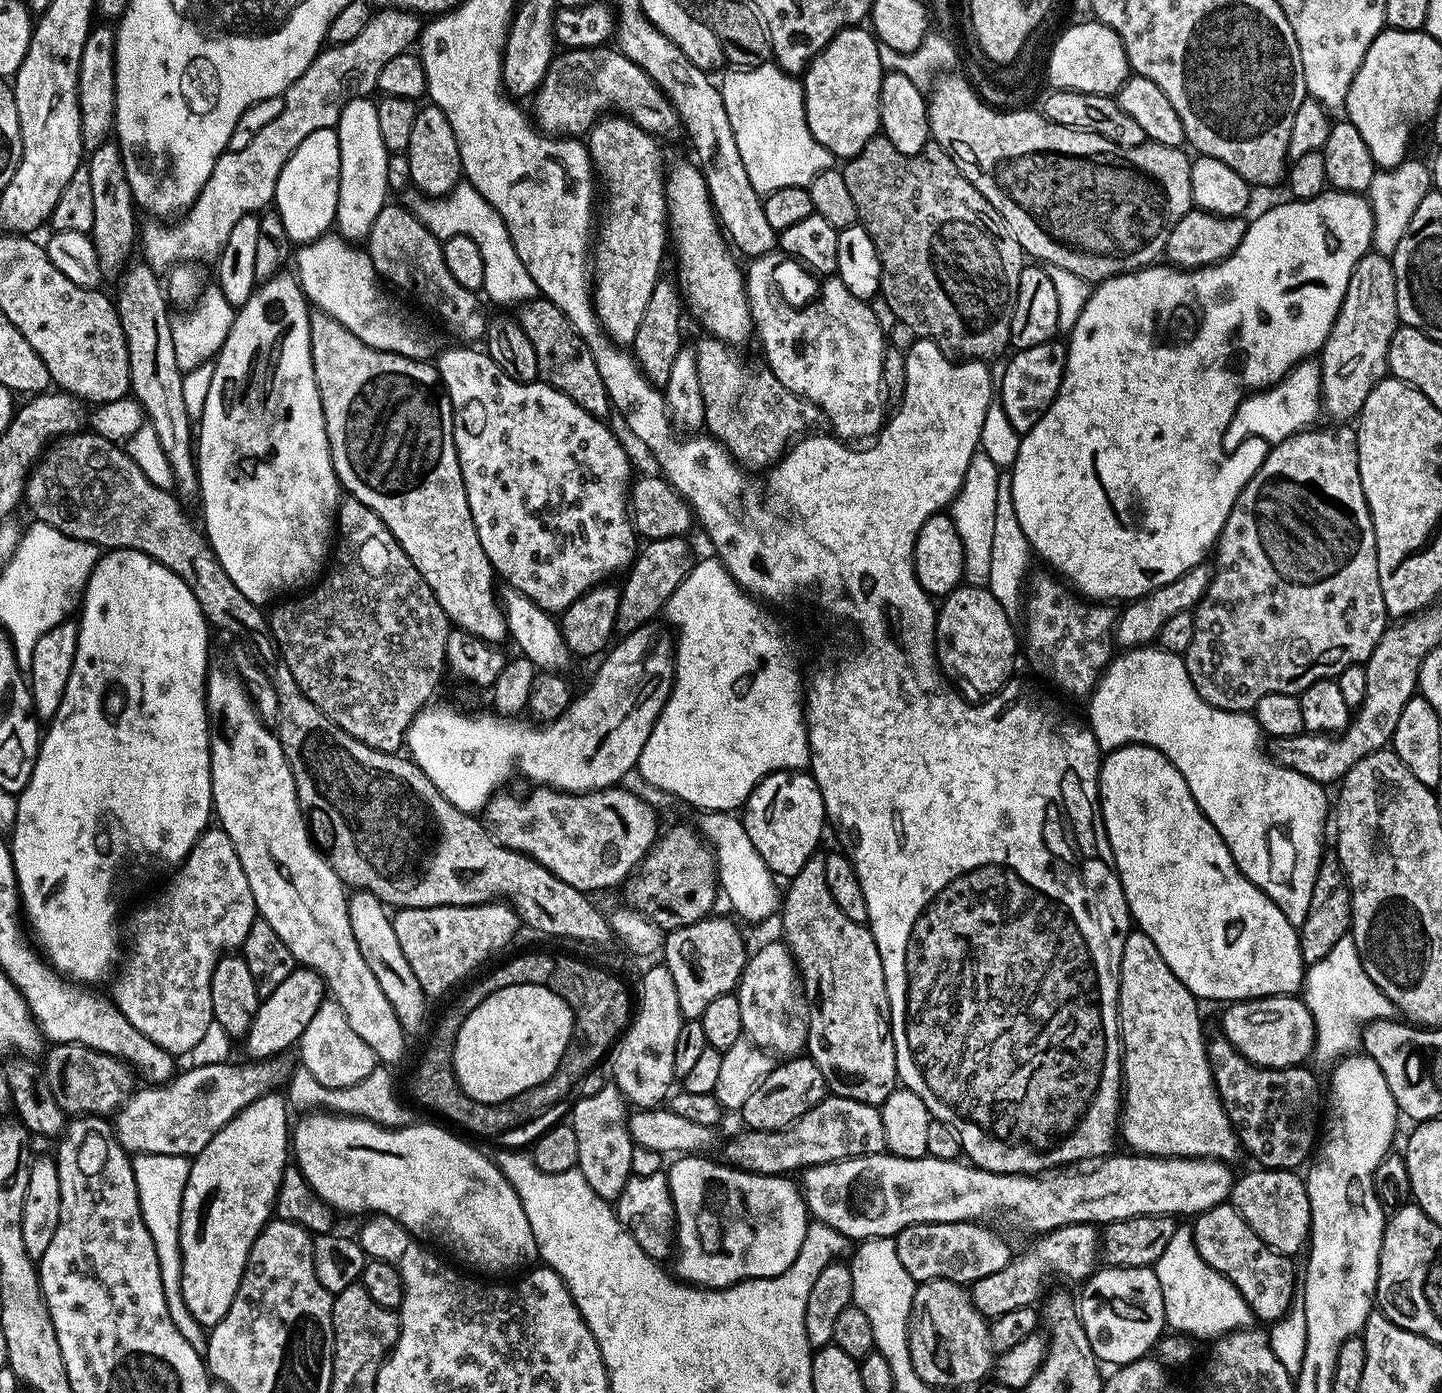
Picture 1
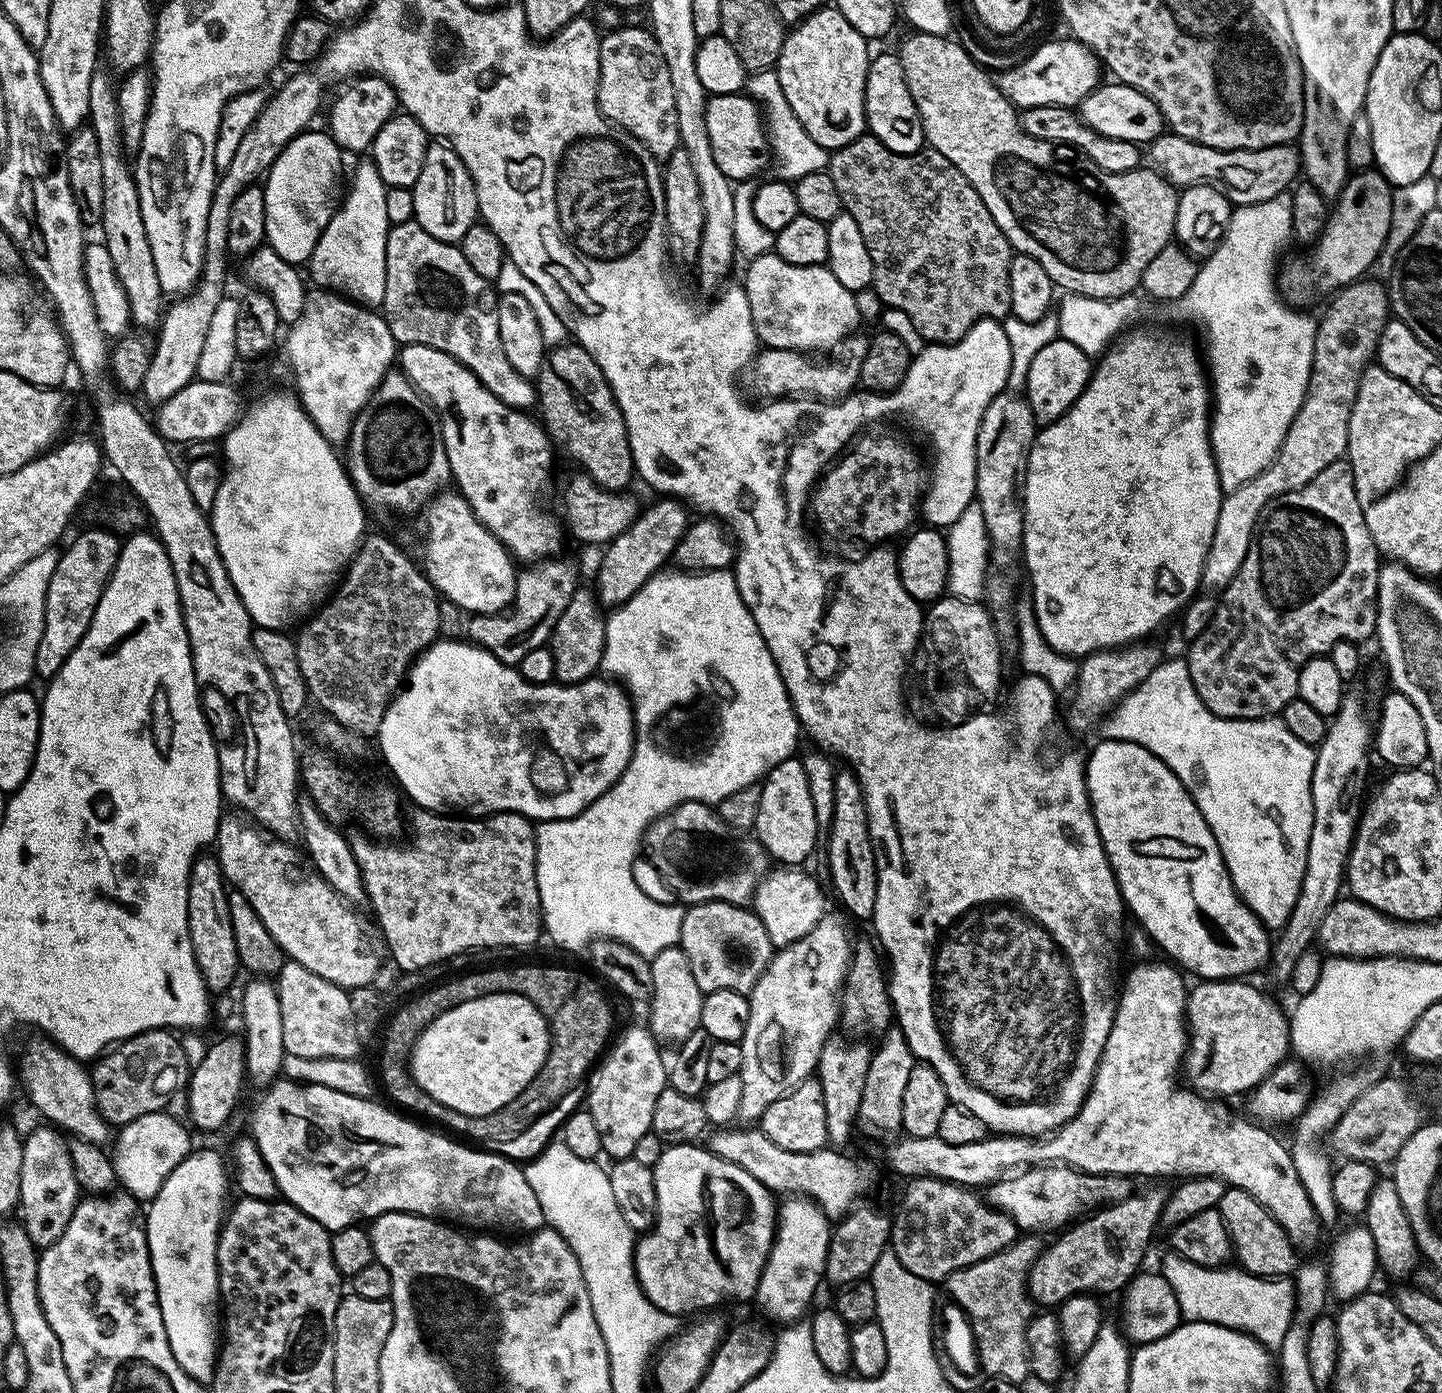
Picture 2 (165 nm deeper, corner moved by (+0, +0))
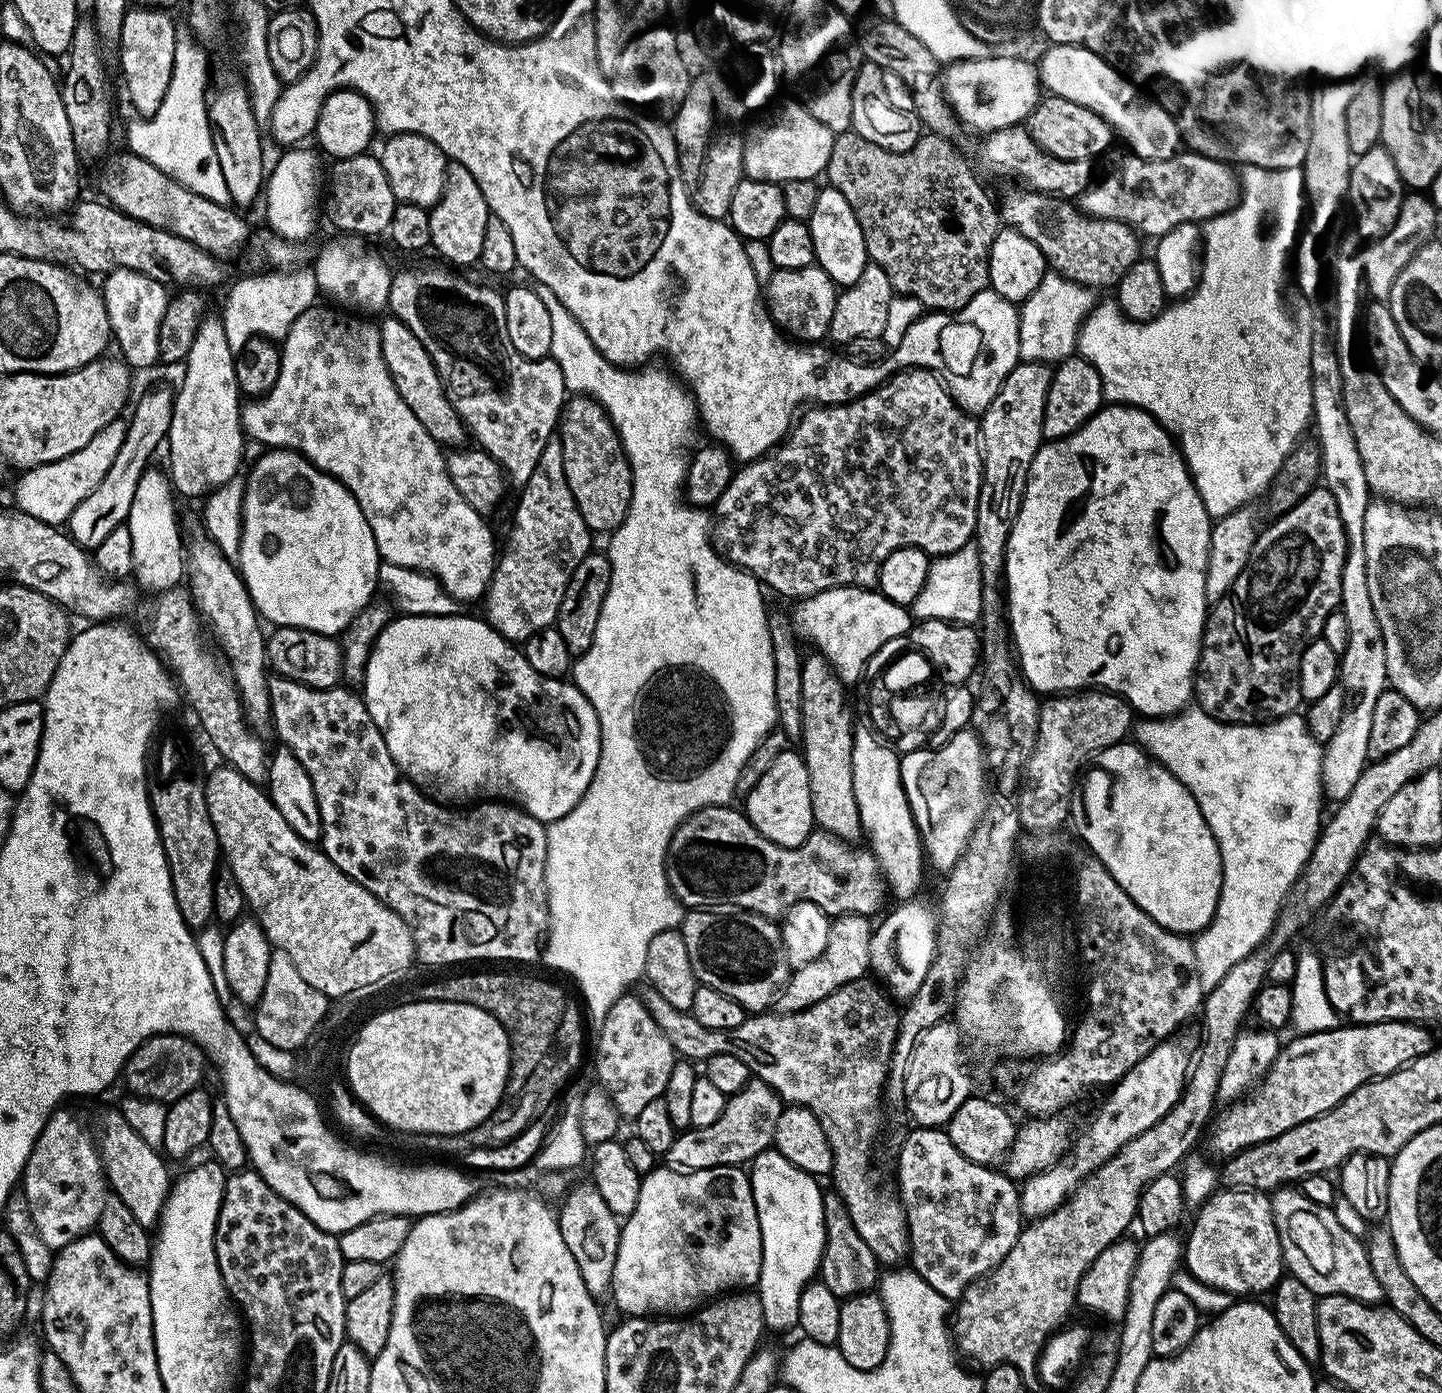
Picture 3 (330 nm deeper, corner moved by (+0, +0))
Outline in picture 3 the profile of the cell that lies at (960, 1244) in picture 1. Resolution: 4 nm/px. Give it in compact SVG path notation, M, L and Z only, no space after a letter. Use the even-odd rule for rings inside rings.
M940 1128L911 1129L913 1132L900 1148L900 1169L896 1180L900 1183L898 1199L904 1205L908 1223L908 1250L914 1271L949 1302L959 1301L975 1280L987 1276L1010 1254L1020 1236L1020 1188L1017 1181L1003 1171L987 1164L970 1162L950 1142L947 1131Z

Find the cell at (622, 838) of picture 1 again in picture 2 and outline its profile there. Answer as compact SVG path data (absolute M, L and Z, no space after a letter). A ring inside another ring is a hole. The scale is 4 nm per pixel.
M687 800L677 808L671 808L664 816L659 816L648 828L646 848L648 860L664 876L672 879L679 899L685 905L705 904L706 902L726 902L727 904L747 905L756 894L760 881L770 871L770 857L760 845L755 835L735 832L718 818L715 807L697 800Z

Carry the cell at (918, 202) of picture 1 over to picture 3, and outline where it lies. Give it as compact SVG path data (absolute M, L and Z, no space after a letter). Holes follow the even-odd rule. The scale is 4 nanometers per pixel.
M849 130L833 139L826 169L827 183L850 202L854 218L862 226L869 261L886 270L893 293L918 298L925 309L951 313L989 287L988 255L1002 227L997 205L992 205L987 190L952 144L947 136L924 134L910 150L891 152Z

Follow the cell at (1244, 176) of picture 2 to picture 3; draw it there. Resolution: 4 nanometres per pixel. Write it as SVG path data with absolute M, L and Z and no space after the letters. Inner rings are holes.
M1181 150L1165 160L1123 155L1101 180L1099 177L1078 197L1078 207L1084 215L1117 220L1141 237L1159 238L1174 230L1174 226L1210 221L1228 212L1240 199L1237 173L1225 161L1211 160L1191 150Z

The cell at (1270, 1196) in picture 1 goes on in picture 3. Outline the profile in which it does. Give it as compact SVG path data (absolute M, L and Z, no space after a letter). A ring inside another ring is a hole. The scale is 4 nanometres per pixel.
M1224 1188L1212 1195L1195 1209L1196 1221L1188 1232L1188 1240L1182 1244L1183 1267L1194 1278L1206 1282L1206 1286L1220 1288L1240 1298L1248 1298L1252 1292L1271 1293L1286 1272L1278 1226L1274 1222L1271 1199L1265 1193L1246 1188Z

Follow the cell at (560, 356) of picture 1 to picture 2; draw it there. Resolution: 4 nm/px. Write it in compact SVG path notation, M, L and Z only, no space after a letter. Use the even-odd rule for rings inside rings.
M565 342L555 349L550 356L549 370L541 371L538 377L538 409L542 417L542 423L548 429L551 439L576 464L581 464L583 471L599 488L605 488L608 492L623 492L634 480L632 466L632 451L628 441L628 431L622 410L594 358L584 347L575 342Z

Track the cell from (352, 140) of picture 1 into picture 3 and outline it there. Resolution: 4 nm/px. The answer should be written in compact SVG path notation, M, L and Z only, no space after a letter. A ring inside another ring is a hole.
M336 238L333 244L328 244L321 250L314 263L316 274L316 287L321 293L329 296L331 303L336 306L343 306L348 310L355 310L360 314L372 314L368 312L383 313L388 308L390 298L390 286L392 285L393 273L388 272L388 264L376 252L371 252L368 248L363 248L363 243L353 242L348 238Z

